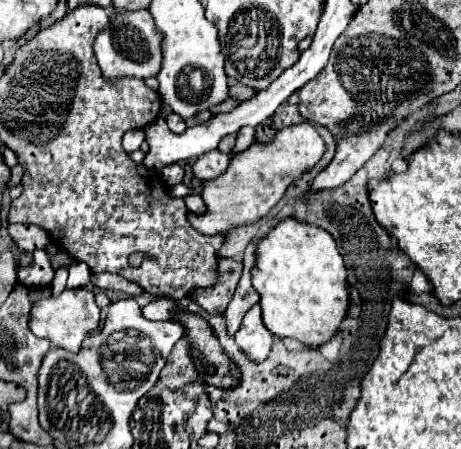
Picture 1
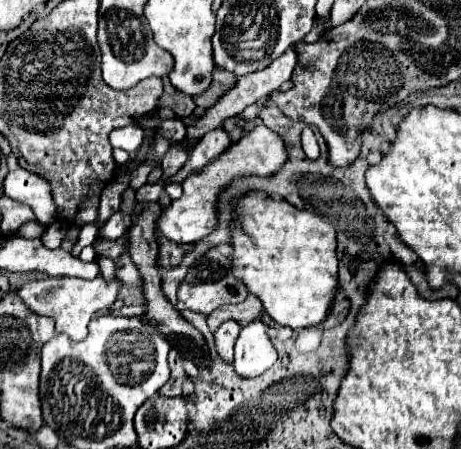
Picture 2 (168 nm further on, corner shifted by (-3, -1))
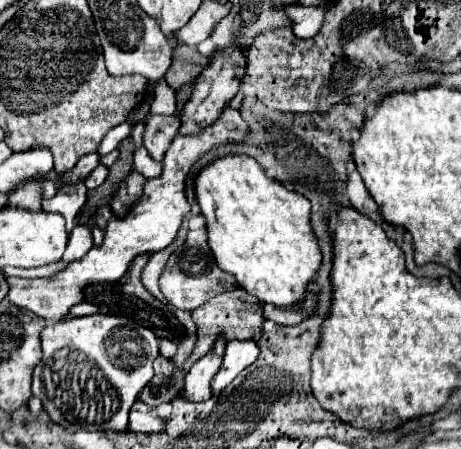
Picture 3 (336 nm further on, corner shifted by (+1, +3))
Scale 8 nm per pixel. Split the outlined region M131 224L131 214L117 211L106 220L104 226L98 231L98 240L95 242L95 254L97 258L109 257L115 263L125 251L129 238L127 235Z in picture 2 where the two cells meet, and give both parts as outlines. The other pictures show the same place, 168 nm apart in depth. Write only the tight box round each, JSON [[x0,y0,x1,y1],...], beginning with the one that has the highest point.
[[98,211,131,240],[95,235,129,263]]

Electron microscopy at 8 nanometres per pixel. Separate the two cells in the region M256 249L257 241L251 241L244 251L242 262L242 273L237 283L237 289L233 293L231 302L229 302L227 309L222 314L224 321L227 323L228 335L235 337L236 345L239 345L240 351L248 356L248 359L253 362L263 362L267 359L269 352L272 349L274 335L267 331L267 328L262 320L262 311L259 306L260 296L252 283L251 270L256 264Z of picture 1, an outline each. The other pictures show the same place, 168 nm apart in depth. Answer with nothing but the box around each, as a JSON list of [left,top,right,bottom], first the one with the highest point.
[[222,241,260,336],[234,303,275,363]]

